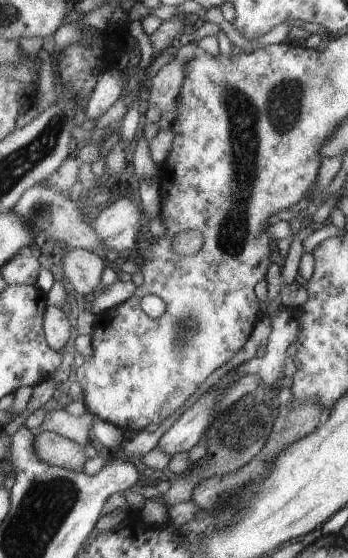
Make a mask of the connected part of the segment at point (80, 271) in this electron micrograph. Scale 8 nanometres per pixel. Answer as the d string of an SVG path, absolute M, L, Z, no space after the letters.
M73 247L63 254L59 266L63 268L69 287L81 294L83 299L88 299L100 288L106 260L106 257L97 252Z

